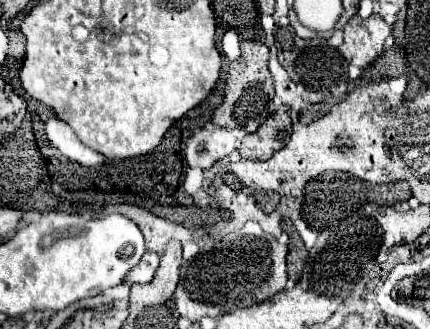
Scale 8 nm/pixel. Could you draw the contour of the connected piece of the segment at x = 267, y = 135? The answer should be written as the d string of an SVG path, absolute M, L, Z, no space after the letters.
M283 110L271 114L257 132L247 134L241 144L241 156L247 160L269 160L277 150L281 150L291 136L291 122Z

